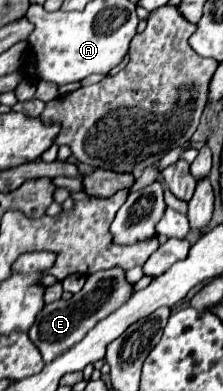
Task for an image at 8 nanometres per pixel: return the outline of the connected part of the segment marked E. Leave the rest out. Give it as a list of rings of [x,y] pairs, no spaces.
[[[113,267],[109,271],[91,273],[87,275],[85,287],[79,293],[75,293],[69,301],[59,299],[45,305],[45,309],[37,315],[27,335],[39,347],[43,361],[51,363],[57,355],[61,355],[61,351],[67,351],[69,347],[73,347],[73,343],[79,343],[101,319],[119,309],[131,295],[133,295],[133,283],[125,283],[125,269]]]

